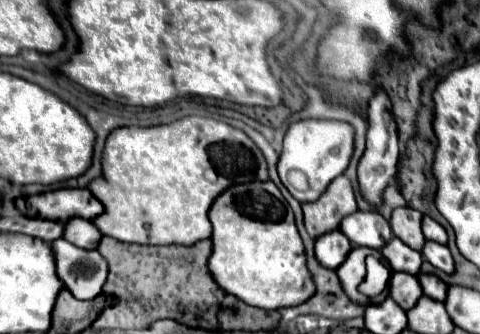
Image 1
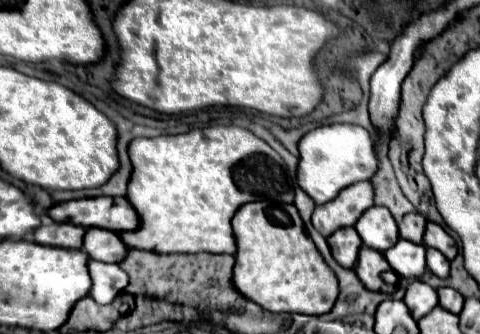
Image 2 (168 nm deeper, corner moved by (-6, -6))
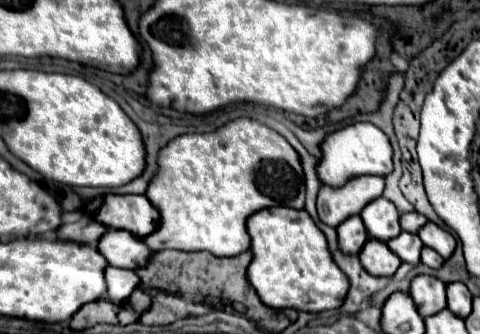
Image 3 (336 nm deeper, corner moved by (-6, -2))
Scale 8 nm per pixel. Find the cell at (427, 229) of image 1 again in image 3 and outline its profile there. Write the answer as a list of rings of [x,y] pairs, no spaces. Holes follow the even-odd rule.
[[[427,222],[427,224],[419,230],[419,238],[423,240],[425,246],[433,248],[435,252],[439,252],[445,260],[453,254],[455,244],[457,244],[457,240],[453,238],[453,234],[447,232],[447,230],[443,230],[443,228],[437,226],[435,222]]]

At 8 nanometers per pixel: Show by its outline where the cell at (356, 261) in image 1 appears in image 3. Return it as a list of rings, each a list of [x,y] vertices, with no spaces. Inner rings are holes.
[[[367,240],[363,250],[359,252],[359,260],[367,272],[373,276],[393,276],[401,264],[401,260],[387,248],[381,240]]]

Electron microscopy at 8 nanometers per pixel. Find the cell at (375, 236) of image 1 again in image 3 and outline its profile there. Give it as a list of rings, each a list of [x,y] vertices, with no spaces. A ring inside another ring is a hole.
[[[375,198],[371,204],[367,204],[363,208],[363,212],[359,216],[367,228],[367,234],[375,240],[387,242],[401,234],[399,212],[397,212],[395,204],[389,202],[387,198]]]

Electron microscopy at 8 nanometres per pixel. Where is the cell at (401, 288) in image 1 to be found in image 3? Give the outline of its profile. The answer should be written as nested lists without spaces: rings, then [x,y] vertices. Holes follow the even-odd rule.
[[[417,276],[411,282],[409,290],[417,312],[425,318],[435,312],[439,312],[443,306],[447,306],[445,300],[445,282],[433,278],[433,276]]]

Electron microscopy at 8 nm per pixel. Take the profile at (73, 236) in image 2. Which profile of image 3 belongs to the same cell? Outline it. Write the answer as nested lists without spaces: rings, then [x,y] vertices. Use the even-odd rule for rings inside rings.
[[[83,216],[81,220],[73,222],[73,224],[61,224],[55,234],[59,240],[73,240],[73,242],[81,242],[81,244],[89,244],[89,246],[97,246],[99,238],[105,234],[105,226],[91,220],[89,216]]]

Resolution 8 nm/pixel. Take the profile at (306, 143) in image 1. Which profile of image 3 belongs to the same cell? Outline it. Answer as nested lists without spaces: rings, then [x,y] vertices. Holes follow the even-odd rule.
[[[355,122],[341,130],[329,132],[321,142],[321,160],[317,164],[319,182],[331,188],[339,188],[353,176],[387,176],[393,170],[393,150],[389,138],[371,122]]]

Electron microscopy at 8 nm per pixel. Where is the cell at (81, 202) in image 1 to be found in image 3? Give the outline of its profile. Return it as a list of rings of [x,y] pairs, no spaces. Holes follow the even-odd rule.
[[[109,194],[103,196],[103,202],[89,202],[85,212],[109,228],[127,230],[139,238],[145,238],[159,226],[159,212],[145,196]]]

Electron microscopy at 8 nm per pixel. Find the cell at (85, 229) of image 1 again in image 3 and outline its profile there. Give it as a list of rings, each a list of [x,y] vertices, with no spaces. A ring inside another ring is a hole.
[[[111,228],[105,232],[105,236],[101,236],[97,250],[105,256],[111,266],[127,270],[141,268],[143,264],[147,264],[147,256],[151,254],[151,250],[135,234]]]

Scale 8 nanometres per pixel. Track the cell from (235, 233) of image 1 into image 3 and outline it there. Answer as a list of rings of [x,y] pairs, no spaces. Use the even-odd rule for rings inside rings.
[[[287,206],[263,208],[247,218],[247,232],[251,238],[249,250],[253,254],[253,260],[247,268],[247,280],[255,288],[263,304],[267,304],[269,308],[293,308],[303,312],[323,312],[339,308],[339,304],[343,304],[343,296],[347,294],[347,276],[343,276],[343,272],[339,272],[339,266],[331,260],[323,232],[305,210]]]

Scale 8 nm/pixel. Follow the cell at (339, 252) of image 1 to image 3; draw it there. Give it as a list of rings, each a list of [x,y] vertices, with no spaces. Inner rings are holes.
[[[351,216],[337,226],[337,244],[343,254],[359,254],[365,242],[367,242],[367,230],[363,228],[359,216]]]

